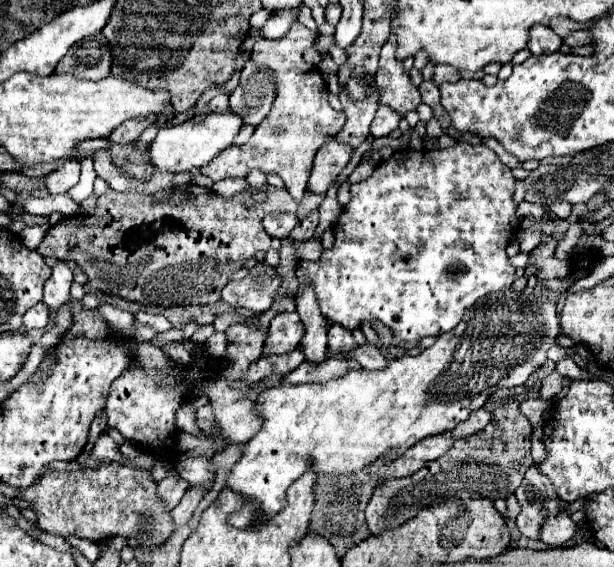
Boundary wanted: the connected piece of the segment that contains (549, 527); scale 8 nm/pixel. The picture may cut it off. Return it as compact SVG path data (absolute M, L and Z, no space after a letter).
M560 514L560 516L548 518L544 522L542 532L540 532L540 540L546 542L548 546L564 546L574 540L576 532L578 532L576 522L570 516Z

